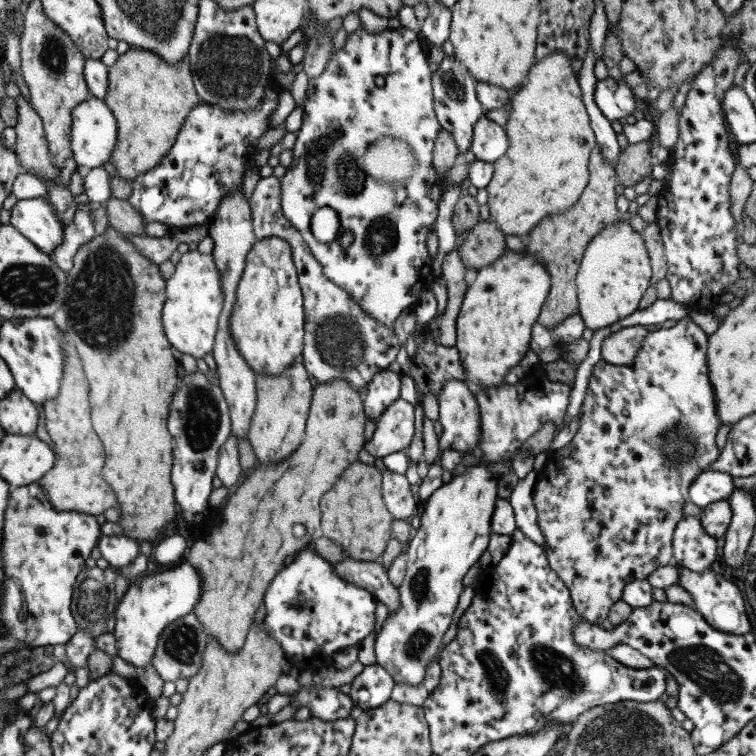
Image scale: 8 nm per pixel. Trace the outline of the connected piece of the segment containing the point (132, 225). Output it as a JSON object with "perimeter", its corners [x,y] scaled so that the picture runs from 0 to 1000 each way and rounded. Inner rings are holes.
{"perimeter":[[[146,261],[139,269],[144,296],[160,310],[192,310],[192,295],[187,283],[165,263]]]}

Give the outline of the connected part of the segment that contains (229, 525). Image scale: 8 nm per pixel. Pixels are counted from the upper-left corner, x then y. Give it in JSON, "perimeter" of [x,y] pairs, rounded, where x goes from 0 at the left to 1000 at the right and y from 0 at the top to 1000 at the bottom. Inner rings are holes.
{"perimeter":[[[442,501],[435,505],[437,508],[423,508],[418,513],[414,513],[414,526],[411,530],[411,540],[406,553],[403,570],[399,578],[399,585],[394,593],[389,594],[386,603],[381,603],[378,608],[374,608],[370,614],[341,614],[339,622],[320,638],[320,642],[310,651],[306,656],[300,656],[296,665],[296,688],[288,698],[280,701],[276,716],[272,717],[257,717],[253,725],[250,725],[246,733],[245,741],[251,742],[255,750],[263,754],[263,761],[267,763],[267,778],[266,790],[262,791],[262,796],[257,802],[257,810],[269,829],[278,835],[280,843],[288,845],[291,853],[294,853],[302,862],[312,864],[319,858],[319,854],[325,847],[328,835],[332,832],[336,820],[336,812],[339,812],[344,799],[349,794],[349,787],[354,774],[364,762],[377,749],[376,739],[378,735],[393,733],[393,730],[406,721],[406,714],[413,714],[417,709],[422,708],[425,698],[425,680],[423,680],[423,656],[429,653],[435,646],[440,644],[444,634],[452,628],[452,624],[458,619],[466,616],[468,611],[475,610],[474,598],[483,590],[484,582],[481,581],[481,563],[484,563],[485,550],[481,544],[480,522],[471,519],[463,508],[458,508],[459,503]],[[402,693],[405,698],[403,713],[389,709],[389,694]]]}

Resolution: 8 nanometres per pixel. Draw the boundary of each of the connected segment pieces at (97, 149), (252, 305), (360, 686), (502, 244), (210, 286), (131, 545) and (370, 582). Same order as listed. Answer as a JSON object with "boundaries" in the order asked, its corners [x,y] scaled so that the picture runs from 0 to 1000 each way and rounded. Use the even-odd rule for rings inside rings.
{"boundaries":[[[[119,127],[95,147],[94,197],[95,208],[103,221],[112,220],[122,224],[138,220],[144,214],[146,205],[153,193],[155,180],[153,155],[138,132]]],[[[369,312],[341,316],[325,339],[306,413],[304,447],[339,496],[370,497],[398,475],[403,413],[394,358],[384,321]]],[[[500,877],[483,881],[464,902],[462,919],[479,938],[497,937],[516,926],[522,899]]],[[[649,290],[632,292],[618,306],[618,316],[604,335],[612,351],[636,356],[655,345],[671,328],[668,307]]],[[[262,331],[243,335],[231,351],[231,358],[218,376],[218,401],[216,405],[214,427],[220,448],[230,460],[234,470],[249,468],[257,475],[270,475],[282,463],[286,442],[288,439],[290,418],[296,399],[296,388],[292,377],[292,360],[288,360],[282,337],[265,335]]],[[[134,708],[128,724],[138,741],[151,750],[169,749],[189,729],[181,714],[167,708]]],[[[458,738],[440,747],[458,770],[493,783],[501,796],[511,800],[515,813],[526,808],[528,780],[516,770],[504,746]]]]}

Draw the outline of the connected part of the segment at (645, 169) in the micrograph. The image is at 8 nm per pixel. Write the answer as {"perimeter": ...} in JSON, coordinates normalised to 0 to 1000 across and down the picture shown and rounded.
{"perimeter":[[[860,185],[832,190],[820,200],[813,214],[816,241],[823,246],[841,246],[862,230],[866,212],[860,201]]]}

